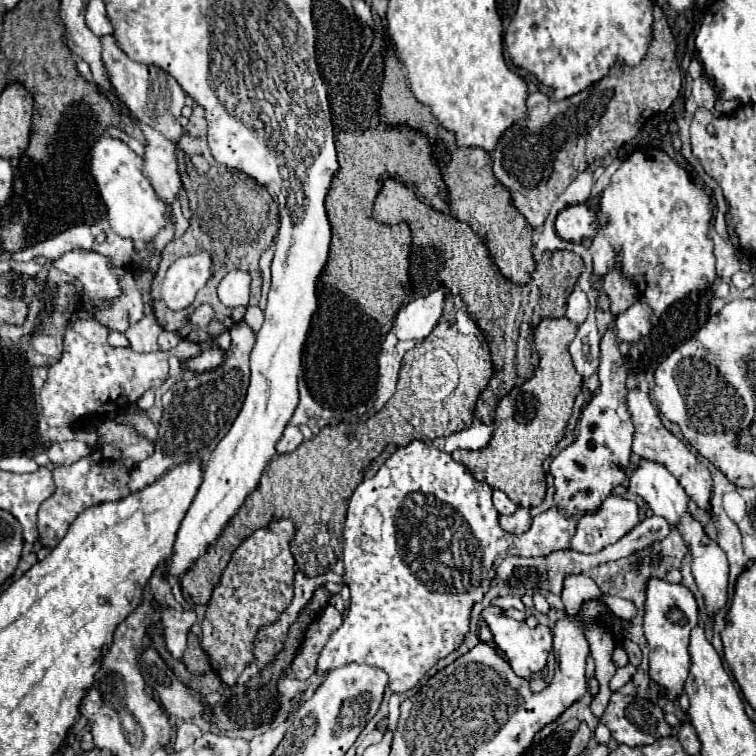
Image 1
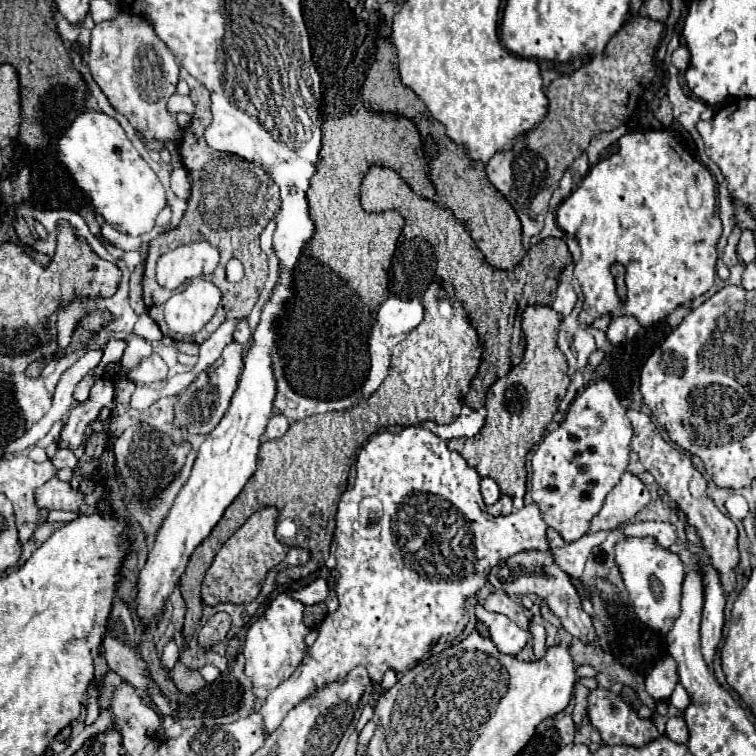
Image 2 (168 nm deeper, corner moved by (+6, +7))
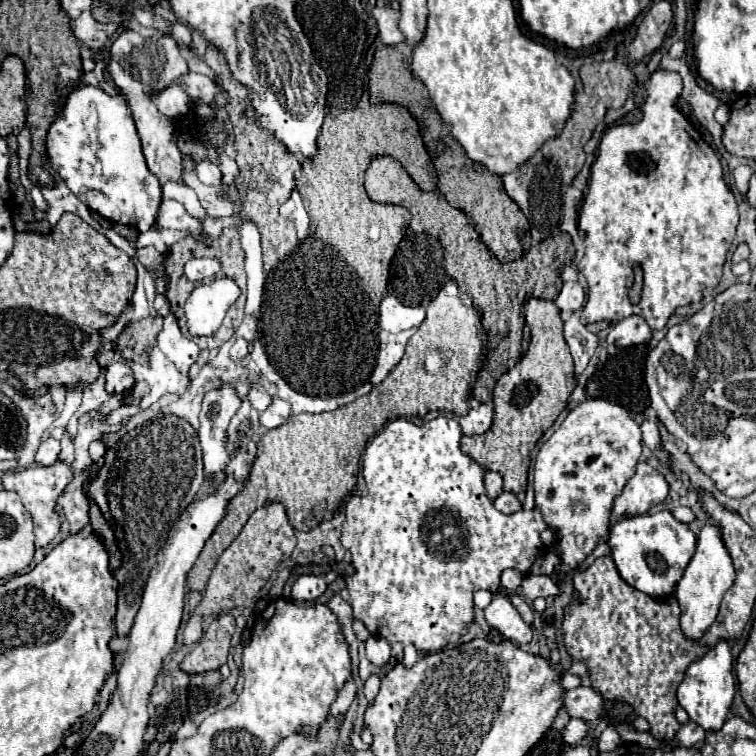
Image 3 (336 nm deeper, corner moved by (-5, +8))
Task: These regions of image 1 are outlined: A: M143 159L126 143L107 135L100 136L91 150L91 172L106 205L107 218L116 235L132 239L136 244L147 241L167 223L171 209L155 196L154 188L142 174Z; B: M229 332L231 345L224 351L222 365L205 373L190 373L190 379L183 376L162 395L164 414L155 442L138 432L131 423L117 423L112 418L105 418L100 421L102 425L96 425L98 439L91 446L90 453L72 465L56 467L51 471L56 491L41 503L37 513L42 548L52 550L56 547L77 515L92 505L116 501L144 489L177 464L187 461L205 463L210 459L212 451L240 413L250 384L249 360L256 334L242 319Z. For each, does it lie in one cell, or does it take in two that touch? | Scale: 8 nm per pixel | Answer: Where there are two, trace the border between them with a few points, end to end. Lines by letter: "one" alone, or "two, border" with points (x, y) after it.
A: one
B: two, border (155, 442), (153, 452), (132, 470), (128, 482), (128, 488), (131, 491)

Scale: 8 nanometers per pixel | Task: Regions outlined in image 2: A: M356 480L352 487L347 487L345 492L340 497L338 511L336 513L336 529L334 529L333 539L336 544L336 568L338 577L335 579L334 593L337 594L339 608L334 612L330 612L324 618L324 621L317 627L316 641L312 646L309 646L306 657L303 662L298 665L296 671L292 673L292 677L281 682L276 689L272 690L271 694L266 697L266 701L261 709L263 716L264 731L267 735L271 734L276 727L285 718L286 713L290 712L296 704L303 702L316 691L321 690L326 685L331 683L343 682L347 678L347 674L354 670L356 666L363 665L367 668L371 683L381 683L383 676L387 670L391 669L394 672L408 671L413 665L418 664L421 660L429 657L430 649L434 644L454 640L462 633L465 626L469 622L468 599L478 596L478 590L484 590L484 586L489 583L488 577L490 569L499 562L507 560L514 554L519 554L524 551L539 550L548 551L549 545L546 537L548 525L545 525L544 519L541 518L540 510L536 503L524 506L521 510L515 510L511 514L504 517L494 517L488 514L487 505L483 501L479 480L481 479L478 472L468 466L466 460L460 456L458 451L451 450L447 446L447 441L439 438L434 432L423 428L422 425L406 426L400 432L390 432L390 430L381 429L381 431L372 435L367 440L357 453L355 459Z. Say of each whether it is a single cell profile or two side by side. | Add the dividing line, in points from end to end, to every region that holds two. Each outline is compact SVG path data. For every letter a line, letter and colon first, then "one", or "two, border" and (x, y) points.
A: one

